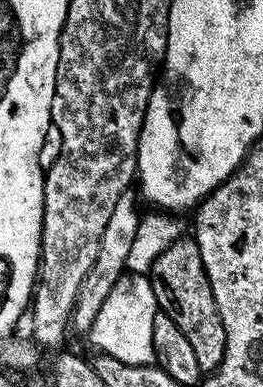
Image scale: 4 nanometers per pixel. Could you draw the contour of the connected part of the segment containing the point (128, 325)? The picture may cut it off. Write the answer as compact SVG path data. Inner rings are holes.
M127 272L108 292L108 300L96 312L88 341L101 353L114 356L116 360L130 365L151 365L154 362L154 345L152 344L152 324L155 314L159 313L158 301L152 292L152 284L145 273Z

